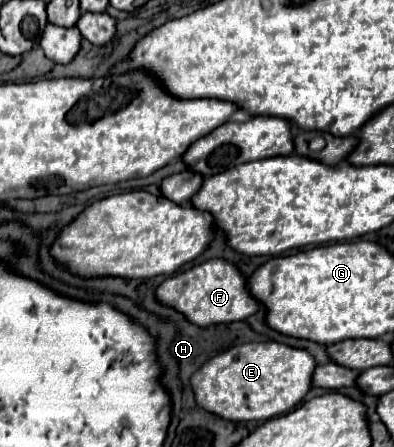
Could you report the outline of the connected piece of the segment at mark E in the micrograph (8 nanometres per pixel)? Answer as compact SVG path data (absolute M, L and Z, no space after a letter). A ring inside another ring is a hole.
M277 342L233 346L207 360L189 378L195 402L205 412L233 422L269 420L297 406L311 388L315 360L309 352Z

